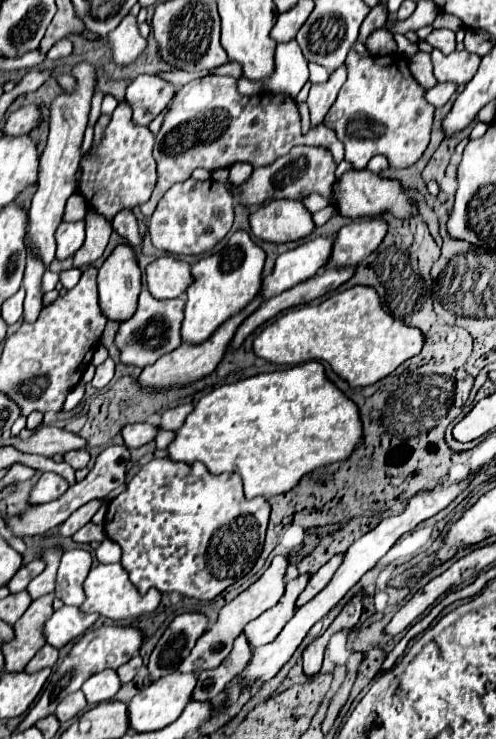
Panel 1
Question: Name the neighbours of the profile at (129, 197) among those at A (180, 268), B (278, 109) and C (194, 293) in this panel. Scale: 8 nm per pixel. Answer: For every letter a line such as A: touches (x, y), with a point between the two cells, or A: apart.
A: apart
B: touches (156, 171)
C: apart

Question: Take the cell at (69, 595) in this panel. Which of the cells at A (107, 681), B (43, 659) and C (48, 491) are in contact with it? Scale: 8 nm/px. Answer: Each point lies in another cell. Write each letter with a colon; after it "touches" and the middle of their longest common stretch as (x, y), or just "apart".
A: apart
B: apart
C: apart

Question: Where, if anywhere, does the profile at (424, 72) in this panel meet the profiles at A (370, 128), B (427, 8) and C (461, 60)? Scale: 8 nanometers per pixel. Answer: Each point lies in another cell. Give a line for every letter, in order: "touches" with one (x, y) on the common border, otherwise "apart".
A: touches (414, 77)
B: apart
C: touches (433, 68)

